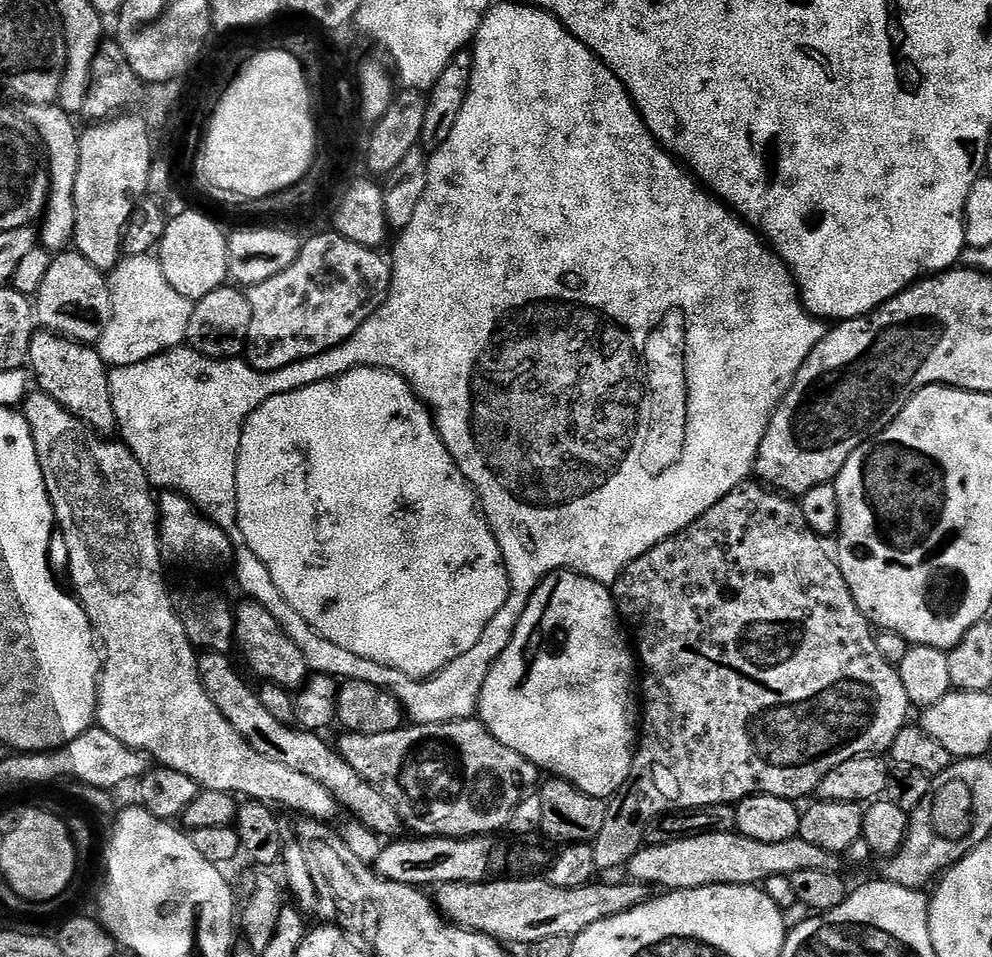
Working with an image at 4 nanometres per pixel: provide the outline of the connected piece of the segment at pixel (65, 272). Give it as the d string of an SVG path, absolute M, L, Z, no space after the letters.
M64 250L53 255L50 270L34 297L36 318L41 329L75 340L77 344L99 345L106 326L110 326L112 288L108 276L98 270L82 254Z

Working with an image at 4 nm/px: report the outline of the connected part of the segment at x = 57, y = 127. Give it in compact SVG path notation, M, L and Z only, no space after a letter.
M59 103L29 104L23 109L22 115L40 135L40 143L50 161L48 204L38 228L38 240L49 252L56 254L72 244L74 234L74 181L78 179L80 132L72 121L75 120L73 113L62 110Z

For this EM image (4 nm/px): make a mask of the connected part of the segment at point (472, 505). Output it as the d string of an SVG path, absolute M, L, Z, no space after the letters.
M355 368L333 380L271 396L262 402L262 406L249 414L242 430L236 485L236 521L242 530L242 538L246 538L246 546L262 558L262 566L270 570L270 578L274 578L274 586L278 586L282 598L286 598L286 602L302 614L304 621L316 633L334 642L334 646L342 646L342 650L358 654L358 658L370 658L370 662L402 670L402 674L407 676L434 676L454 662L454 658L466 654L466 650L474 650L478 638L482 638L482 630L490 626L490 618L506 606L508 571L504 565L504 555L492 527L484 518L476 489L469 484L462 470L458 470L450 450L446 450L442 438L436 433L432 413L397 372L391 372L388 368Z

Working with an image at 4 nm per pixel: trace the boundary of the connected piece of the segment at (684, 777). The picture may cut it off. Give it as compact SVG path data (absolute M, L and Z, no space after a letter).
M745 482L739 484L722 502L710 506L702 518L686 526L678 534L656 544L642 558L630 562L624 573L611 585L612 597L616 599L616 610L621 621L629 629L636 631L634 648L638 653L638 664L642 669L642 723L638 728L638 747L632 757L630 778L608 800L606 823L602 834L591 841L594 862L597 869L623 869L634 854L645 847L648 823L660 817L690 808L709 808L715 804L731 804L751 796L773 796L800 802L803 796L812 796L816 787L834 770L849 758L875 756L891 749L898 730L909 723L910 705L897 665L886 662L876 645L873 625L858 610L850 586L836 563L833 553L824 549L825 541L806 522L799 503L763 483Z

